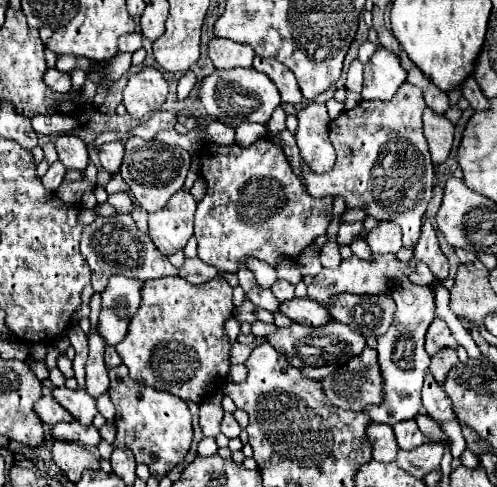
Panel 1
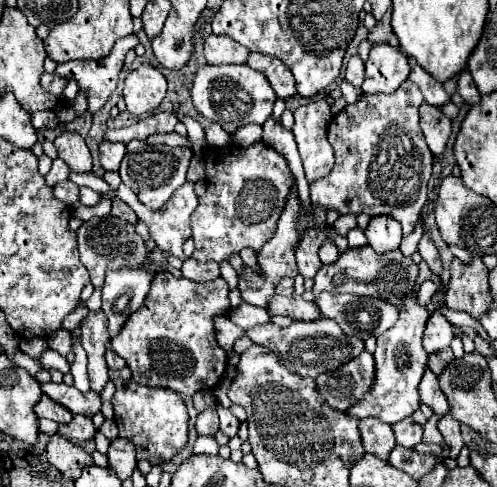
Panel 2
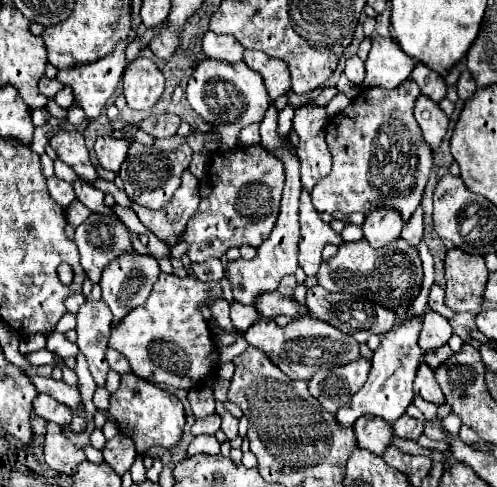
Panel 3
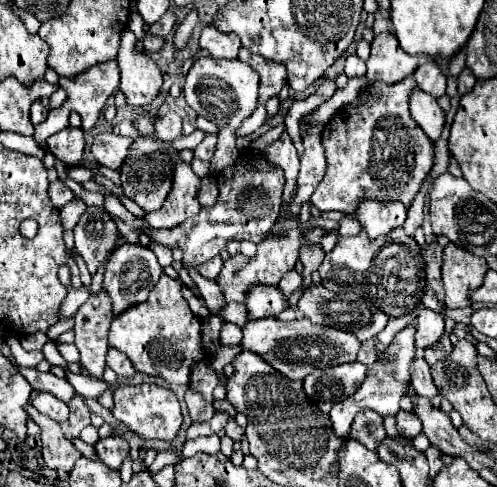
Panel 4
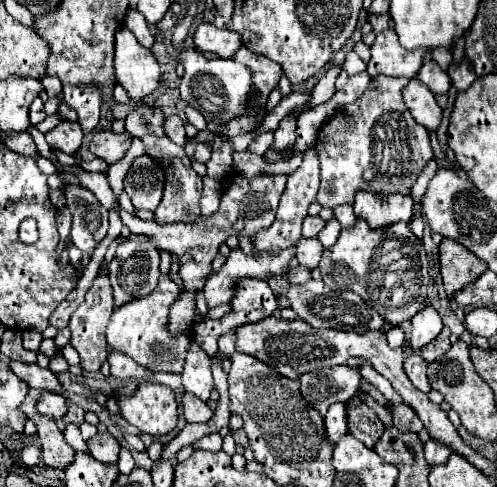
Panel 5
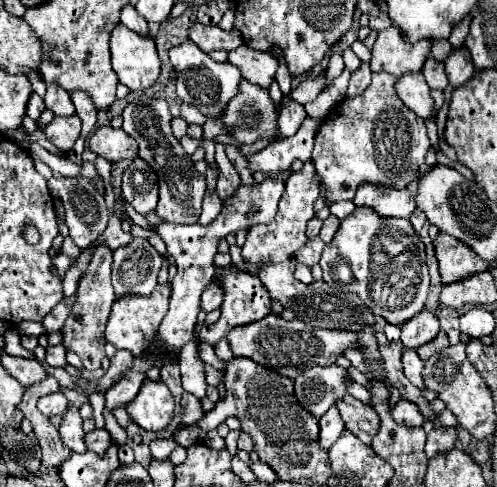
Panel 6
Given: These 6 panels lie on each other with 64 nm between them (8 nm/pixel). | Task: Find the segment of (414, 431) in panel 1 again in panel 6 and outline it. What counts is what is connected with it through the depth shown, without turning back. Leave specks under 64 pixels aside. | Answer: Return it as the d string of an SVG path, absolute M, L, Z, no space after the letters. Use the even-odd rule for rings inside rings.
M400 398L392 406L392 418L404 426L422 426L424 424L424 416L422 416L420 408L416 404L404 400L404 398Z

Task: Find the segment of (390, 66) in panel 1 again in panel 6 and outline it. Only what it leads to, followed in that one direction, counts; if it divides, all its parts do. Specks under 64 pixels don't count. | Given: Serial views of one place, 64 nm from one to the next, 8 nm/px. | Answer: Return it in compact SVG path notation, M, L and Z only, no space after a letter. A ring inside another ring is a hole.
M390 26L378 32L378 40L372 48L370 66L374 72L390 72L394 76L404 72L418 72L430 54L432 42L428 38L410 44L400 28Z

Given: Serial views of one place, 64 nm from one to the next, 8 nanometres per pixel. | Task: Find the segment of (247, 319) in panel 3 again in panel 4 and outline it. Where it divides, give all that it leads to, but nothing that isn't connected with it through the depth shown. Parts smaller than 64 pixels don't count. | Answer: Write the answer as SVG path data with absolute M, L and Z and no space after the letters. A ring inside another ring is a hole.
M232 302L232 304L226 304L226 306L224 306L224 310L220 310L220 318L224 318L224 320L228 320L228 322L234 322L234 324L244 326L244 324L246 324L246 310L244 310L244 306L242 306L242 304Z

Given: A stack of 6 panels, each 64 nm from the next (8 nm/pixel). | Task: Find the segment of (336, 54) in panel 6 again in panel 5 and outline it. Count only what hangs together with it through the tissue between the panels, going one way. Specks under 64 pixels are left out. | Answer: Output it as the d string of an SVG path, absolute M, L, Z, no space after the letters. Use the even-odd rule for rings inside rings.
M332 66L330 70L326 70L326 74L324 74L324 76L318 80L318 84L314 86L314 94L312 94L310 102L308 102L306 106L298 108L298 110L302 112L302 110L306 110L308 106L316 106L316 104L322 104L322 102L330 100L332 94L334 94L334 82L336 82L336 78L338 78L340 72L342 72L340 66Z

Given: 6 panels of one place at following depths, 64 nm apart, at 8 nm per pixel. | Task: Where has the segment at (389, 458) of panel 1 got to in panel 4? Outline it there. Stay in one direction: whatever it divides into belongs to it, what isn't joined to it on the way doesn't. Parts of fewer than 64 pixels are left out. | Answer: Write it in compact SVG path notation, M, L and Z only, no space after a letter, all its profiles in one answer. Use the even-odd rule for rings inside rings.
M364 410L364 412L356 414L356 418L352 422L350 438L364 444L368 450L376 450L380 440L384 440L384 436L386 436L386 430L382 426L380 414L376 414L372 410Z

